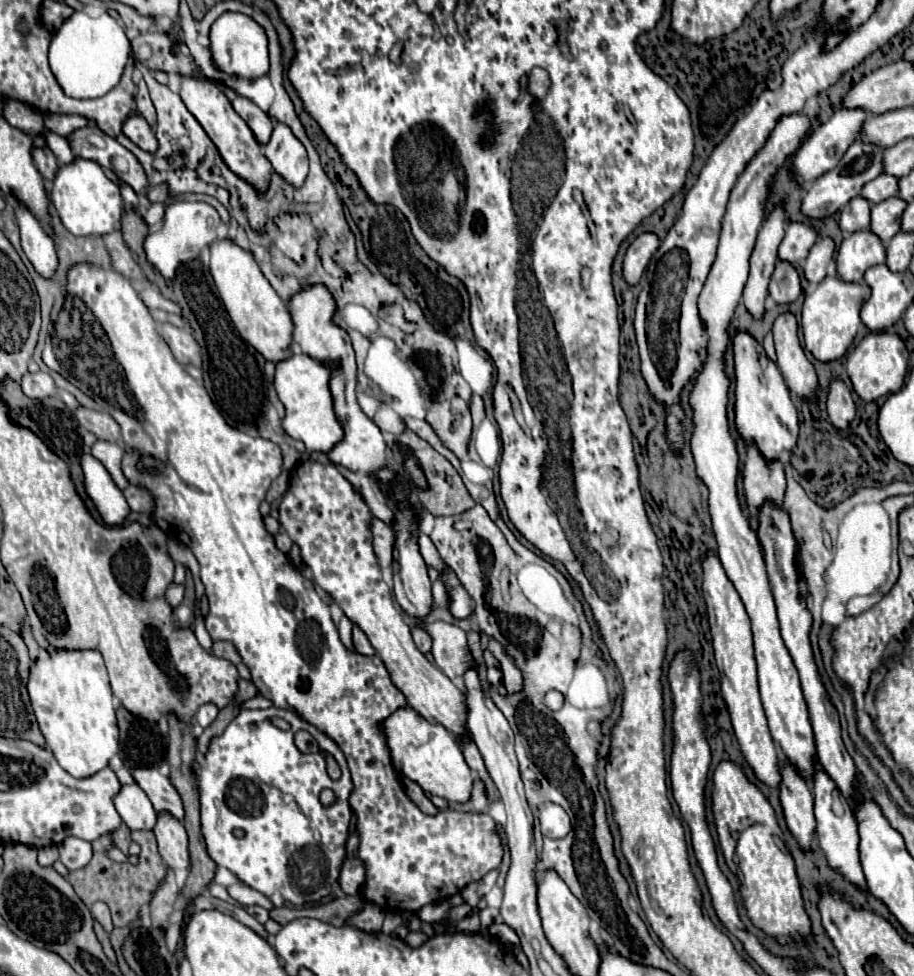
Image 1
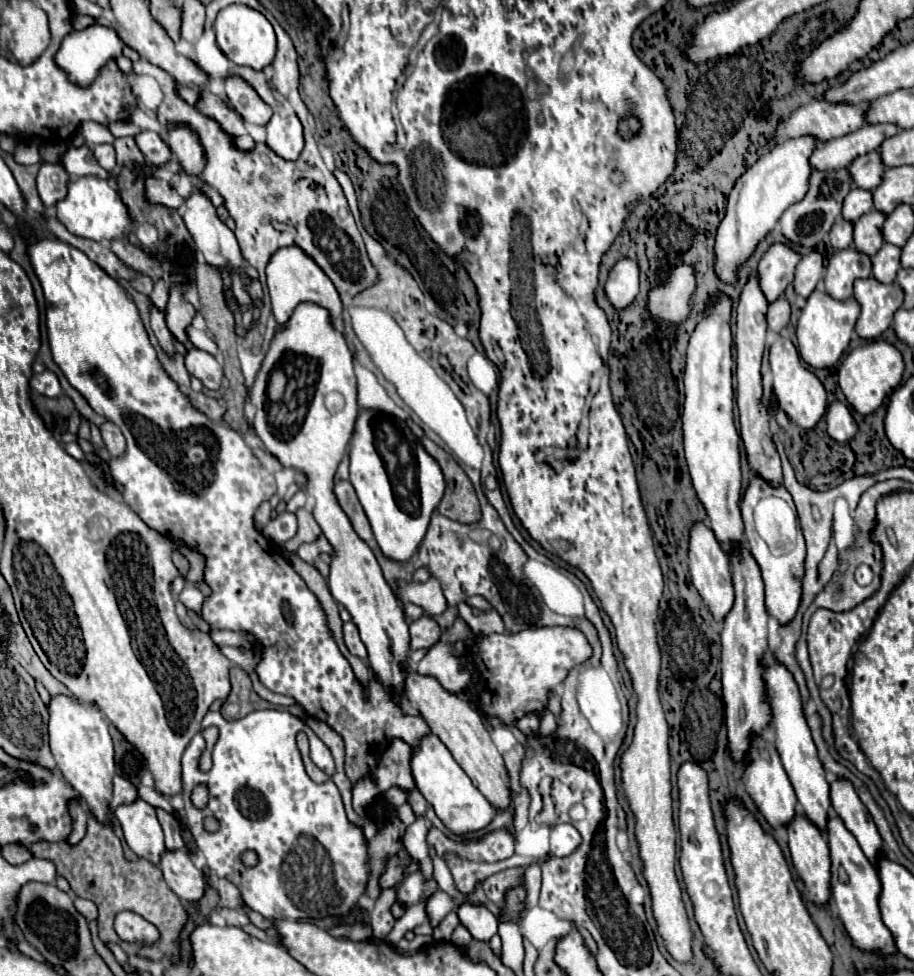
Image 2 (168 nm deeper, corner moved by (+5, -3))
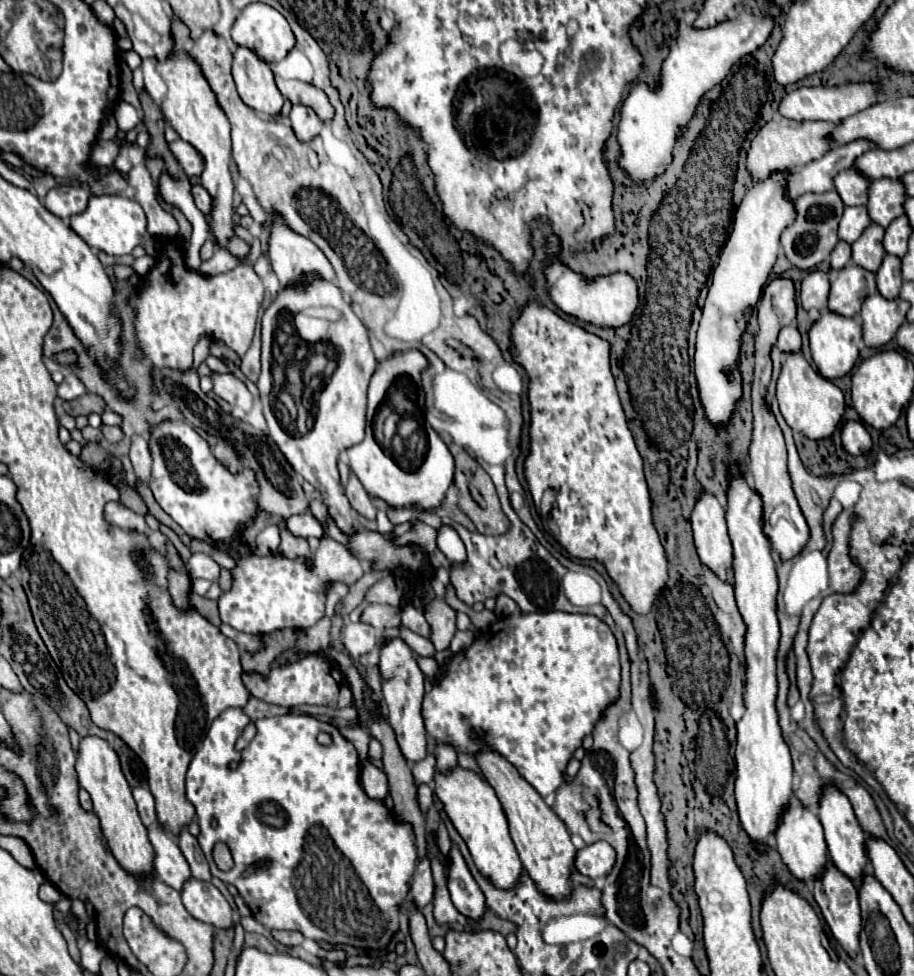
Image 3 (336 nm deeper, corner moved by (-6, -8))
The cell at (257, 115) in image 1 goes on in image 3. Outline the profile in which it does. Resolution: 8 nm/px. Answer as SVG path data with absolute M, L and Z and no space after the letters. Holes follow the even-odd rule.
M237 47L233 53L233 79L239 97L251 109L267 117L281 111L285 97L275 85L271 63L259 59L249 47Z

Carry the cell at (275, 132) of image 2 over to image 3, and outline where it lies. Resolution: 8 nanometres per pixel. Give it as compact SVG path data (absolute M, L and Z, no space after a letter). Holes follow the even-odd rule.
M293 105L291 113L289 113L289 121L291 121L291 127L293 127L297 139L301 139L301 141L313 139L323 129L323 121L307 105Z

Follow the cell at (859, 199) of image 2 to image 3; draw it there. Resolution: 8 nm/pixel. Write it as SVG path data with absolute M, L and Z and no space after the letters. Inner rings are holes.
M845 207L843 211L843 219L839 221L839 239L845 243L853 243L859 239L859 235L863 233L863 229L869 225L869 217L867 217L867 209L861 207Z

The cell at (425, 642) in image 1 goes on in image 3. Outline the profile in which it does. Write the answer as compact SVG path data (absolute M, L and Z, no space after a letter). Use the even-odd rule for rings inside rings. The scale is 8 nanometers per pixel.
M435 597L425 607L425 617L431 625L431 643L435 645L437 651L445 651L449 647L449 641L453 639L453 635L457 631L457 627L455 627L457 611L451 609L443 599Z

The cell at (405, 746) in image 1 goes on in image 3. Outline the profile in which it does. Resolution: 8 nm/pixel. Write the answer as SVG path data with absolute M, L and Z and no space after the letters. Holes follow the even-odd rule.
M457 767L449 775L437 773L435 775L435 793L443 801L445 813L455 825L457 833L463 837L463 841L469 847L469 853L483 877L487 877L497 889L511 891L521 875L523 875L523 865L521 859L515 851L515 845L509 835L509 825L507 825L507 815L501 807L499 797L495 795L493 787L485 781L481 781L473 771L465 771Z

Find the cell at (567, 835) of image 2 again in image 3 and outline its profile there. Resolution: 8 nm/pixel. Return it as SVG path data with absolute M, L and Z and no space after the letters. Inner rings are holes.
M597 841L577 851L575 869L591 879L601 879L611 873L611 867L615 865L615 857L617 857L615 849L609 843Z

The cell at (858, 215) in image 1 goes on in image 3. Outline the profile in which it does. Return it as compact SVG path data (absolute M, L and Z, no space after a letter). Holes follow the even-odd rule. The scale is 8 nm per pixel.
M839 241L831 253L831 269L839 271L851 261L851 245L845 241Z

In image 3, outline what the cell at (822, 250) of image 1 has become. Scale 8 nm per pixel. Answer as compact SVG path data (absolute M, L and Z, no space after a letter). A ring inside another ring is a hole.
M811 271L801 283L801 305L805 311L809 309L825 309L829 295L829 275L823 271Z

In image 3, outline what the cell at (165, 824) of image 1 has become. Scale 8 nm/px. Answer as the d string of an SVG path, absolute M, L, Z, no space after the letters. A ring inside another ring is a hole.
M189 879L181 891L181 899L185 909L199 921L213 925L215 929L231 929L235 927L233 909L225 901L213 883L205 883L199 879Z

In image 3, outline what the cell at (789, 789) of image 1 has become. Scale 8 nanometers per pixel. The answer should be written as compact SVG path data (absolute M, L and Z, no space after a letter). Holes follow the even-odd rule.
M829 865L827 871L815 879L815 901L821 907L821 913L835 937L835 941L847 951L851 959L859 955L859 931L861 931L861 911L859 911L859 893L849 877L845 877L835 865Z

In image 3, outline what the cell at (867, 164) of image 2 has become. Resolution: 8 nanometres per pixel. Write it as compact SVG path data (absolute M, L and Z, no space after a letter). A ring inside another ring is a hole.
M853 169L841 171L833 179L833 189L839 191L839 197L843 199L845 207L865 205L867 203L867 185L869 185L869 179L855 173Z

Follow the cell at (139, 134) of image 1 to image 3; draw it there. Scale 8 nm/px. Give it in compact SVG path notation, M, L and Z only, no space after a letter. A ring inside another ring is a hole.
M179 139L173 141L169 147L189 177L199 177L203 173L203 157L199 155L199 151L195 151L195 147L191 147L191 143Z

